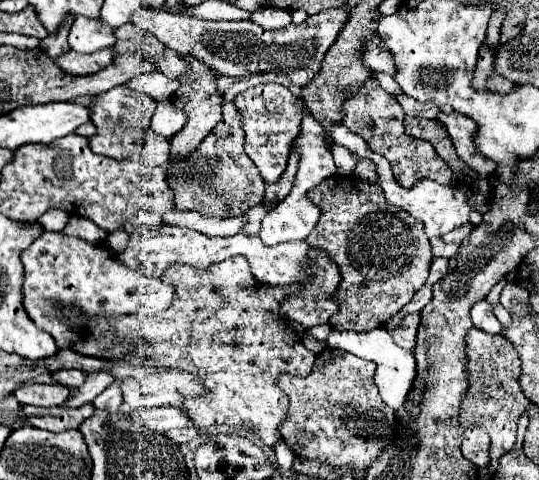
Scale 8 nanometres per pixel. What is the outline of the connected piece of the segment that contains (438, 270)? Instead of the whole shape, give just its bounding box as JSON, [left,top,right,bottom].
[427,258,447,286]

